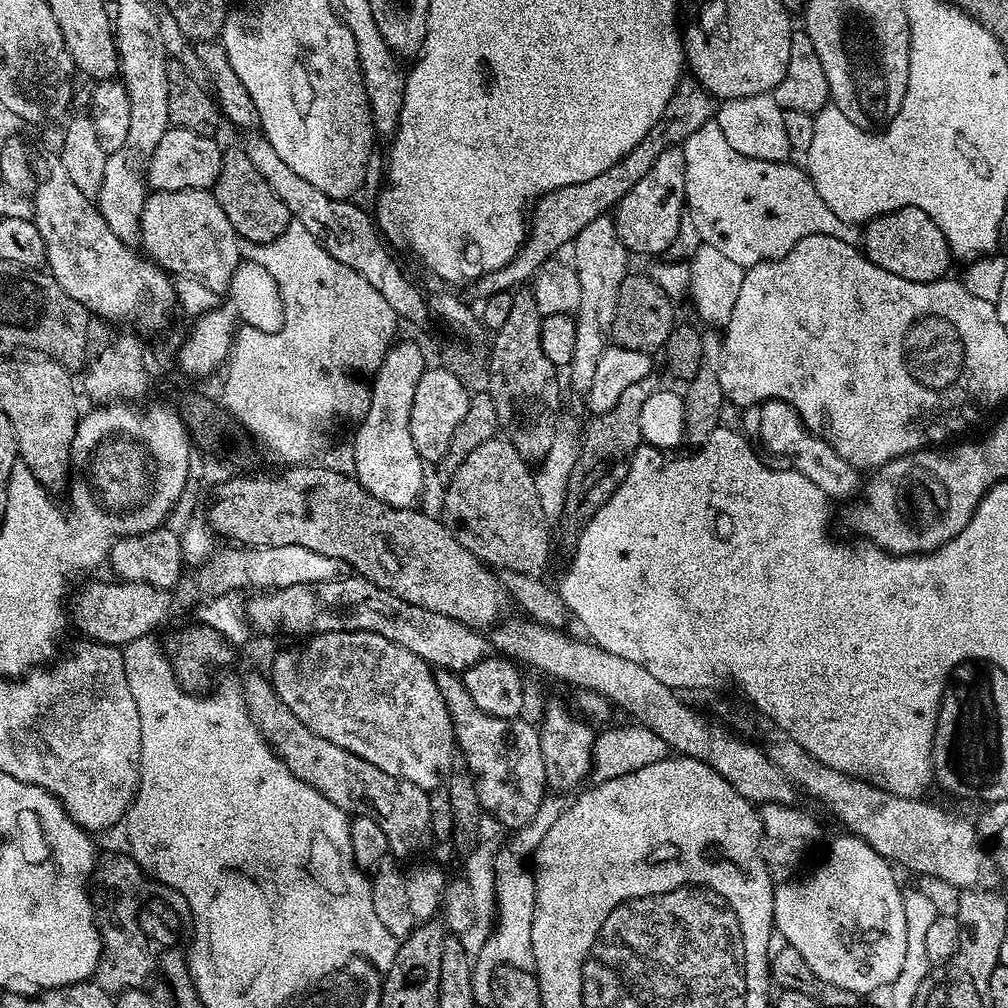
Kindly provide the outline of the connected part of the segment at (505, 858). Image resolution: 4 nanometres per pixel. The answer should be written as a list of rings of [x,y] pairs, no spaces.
[[[546,798],[542,802],[542,806],[538,810],[538,814],[525,828],[515,829],[511,833],[512,836],[508,840],[508,845],[499,853],[495,853],[492,861],[491,871],[494,873],[494,925],[496,929],[492,932],[492,937],[485,942],[480,948],[480,960],[478,956],[478,967],[474,972],[474,983],[476,986],[476,1002],[480,1006],[491,1005],[492,1002],[492,972],[498,966],[509,964],[510,966],[518,966],[518,970],[526,970],[527,972],[536,971],[536,963],[534,962],[534,946],[530,942],[530,930],[534,922],[534,906],[536,905],[536,883],[532,881],[532,874],[526,861],[535,853],[536,848],[542,842],[542,838],[546,838],[546,830],[550,830],[550,826],[554,826],[554,822],[558,822],[562,804],[552,798]]]

